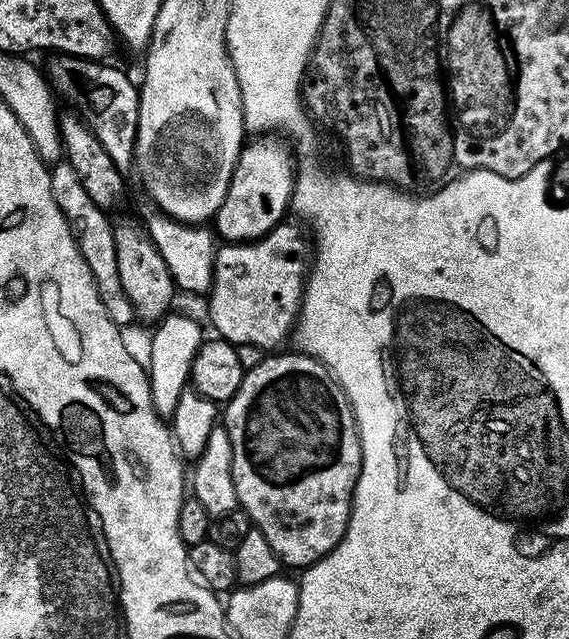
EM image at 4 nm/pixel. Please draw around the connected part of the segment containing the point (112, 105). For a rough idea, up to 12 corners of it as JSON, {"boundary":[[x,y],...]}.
{"boundary":[[99,59],[46,73],[115,166],[135,159],[139,89]]}

